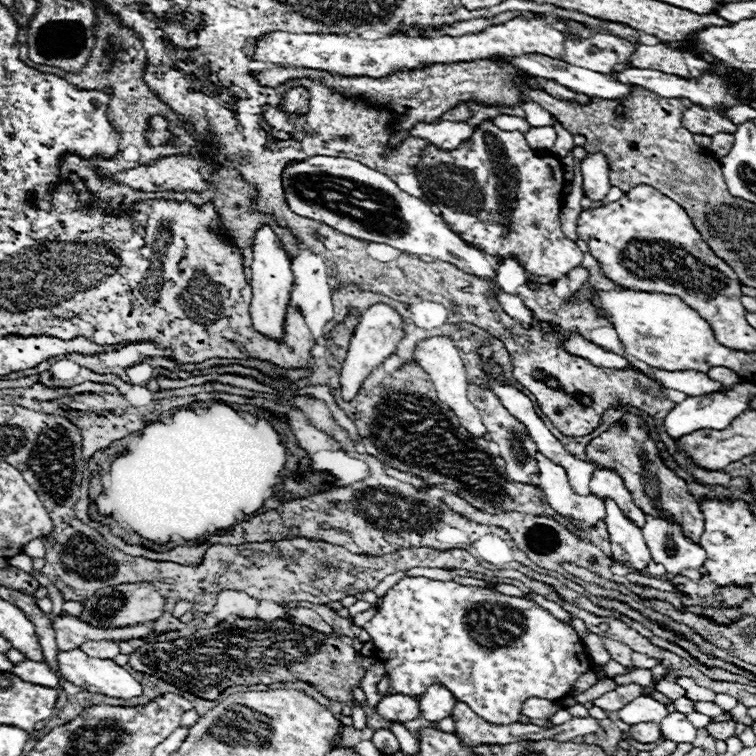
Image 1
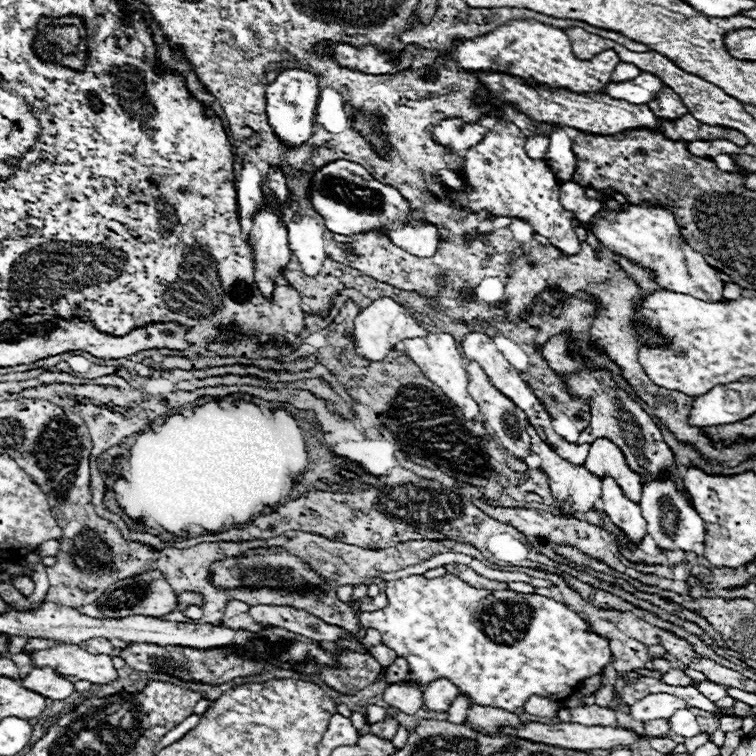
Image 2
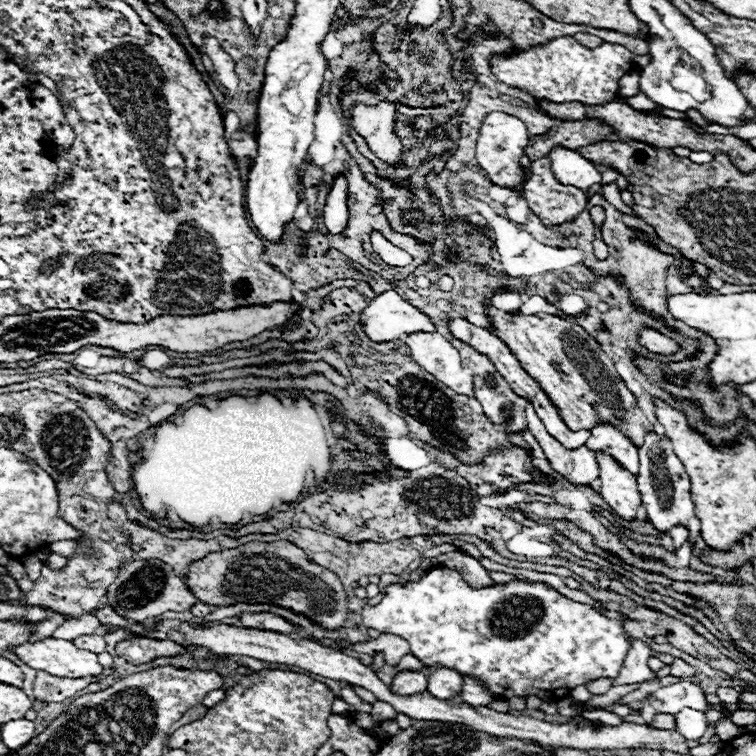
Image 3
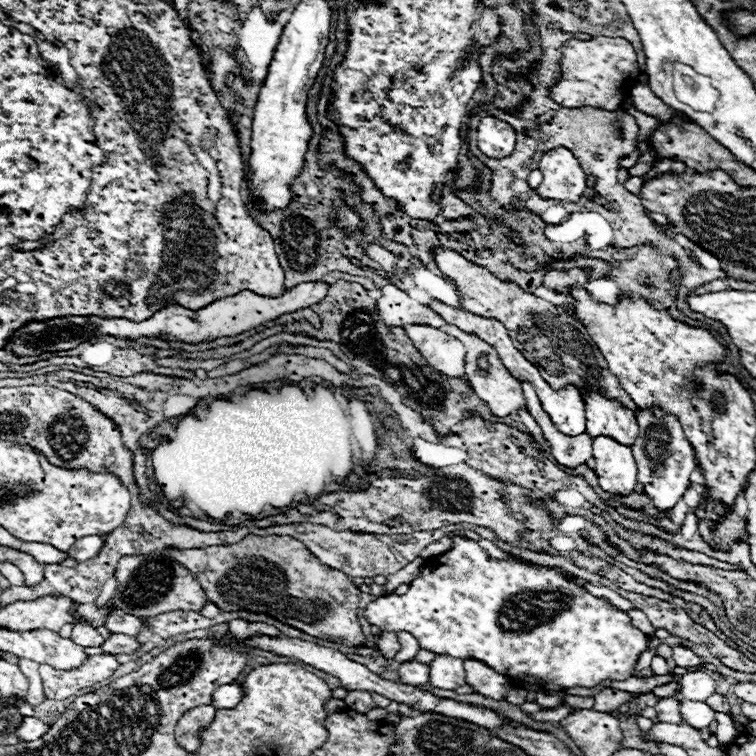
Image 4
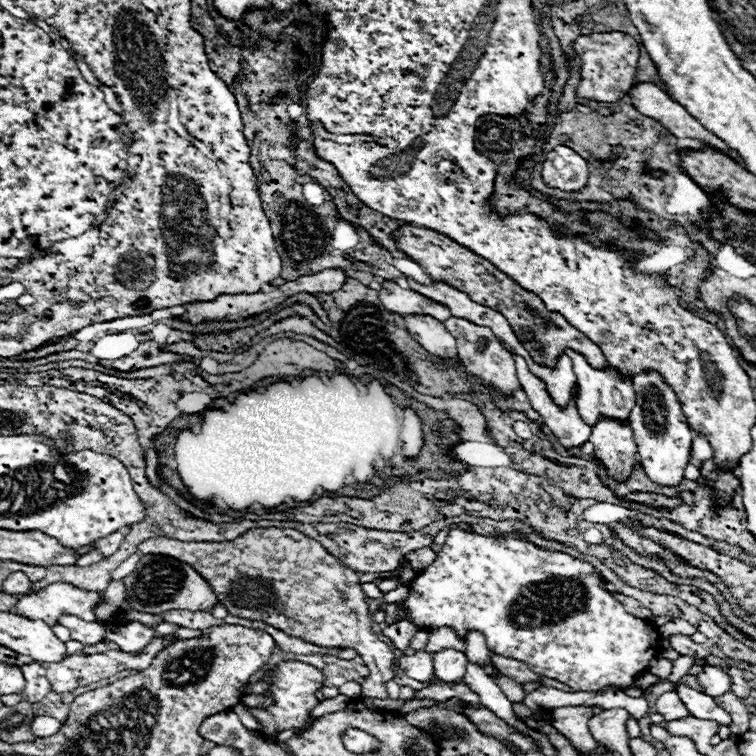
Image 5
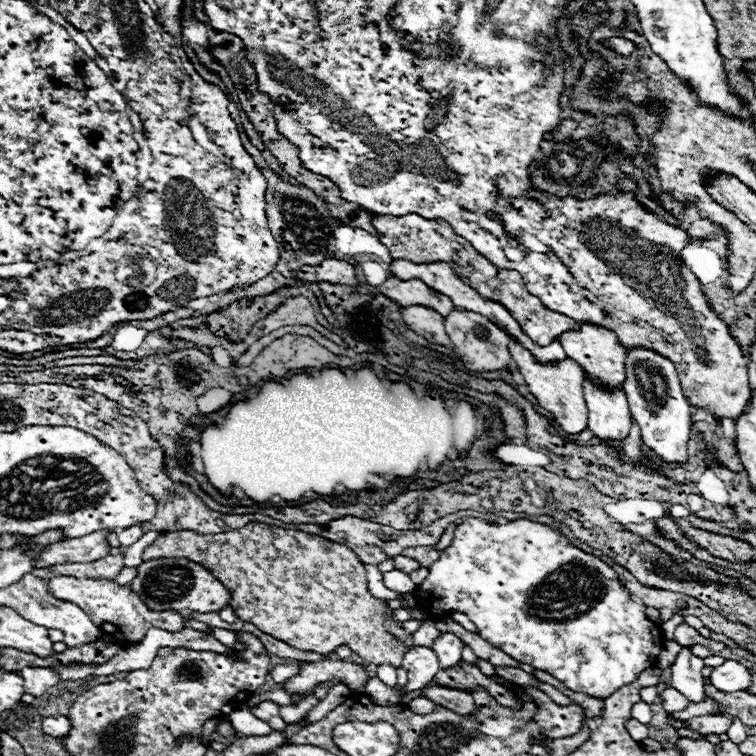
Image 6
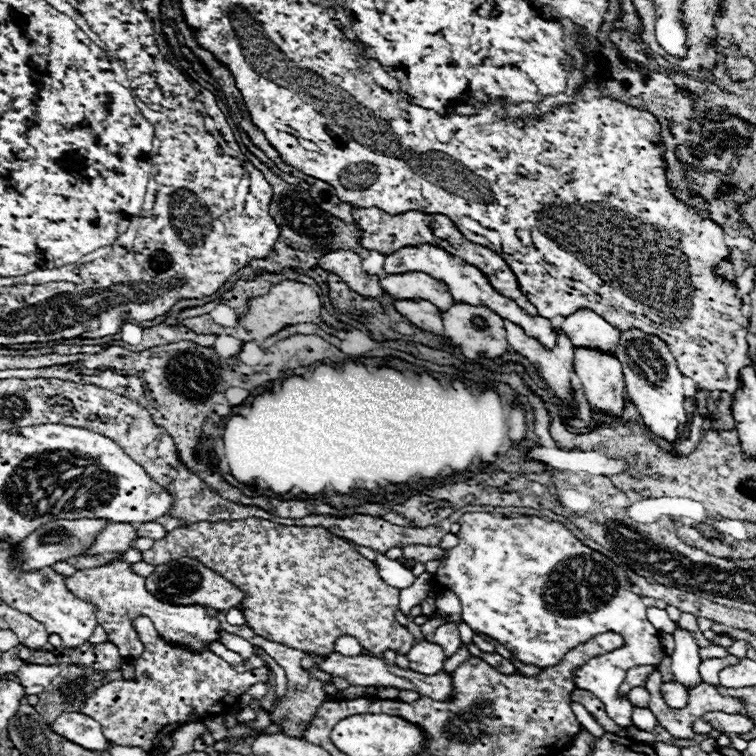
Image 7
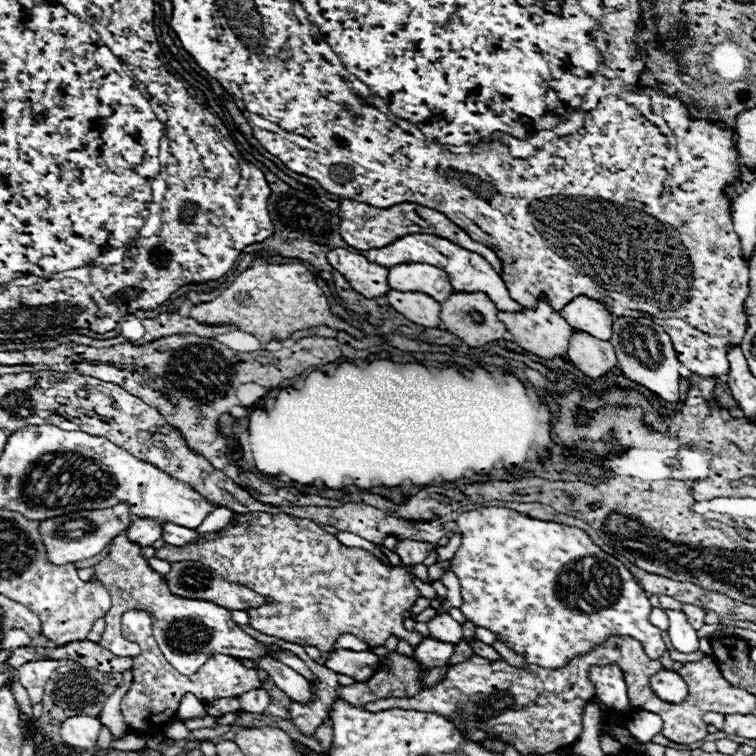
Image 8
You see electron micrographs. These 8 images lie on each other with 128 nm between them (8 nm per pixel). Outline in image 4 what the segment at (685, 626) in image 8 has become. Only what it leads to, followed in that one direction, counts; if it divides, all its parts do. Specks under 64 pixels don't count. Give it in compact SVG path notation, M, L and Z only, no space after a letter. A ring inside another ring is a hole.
M684 700L680 706L682 720L688 722L690 726L696 726L700 730L708 728L714 720L714 710L706 702L694 702L694 700Z

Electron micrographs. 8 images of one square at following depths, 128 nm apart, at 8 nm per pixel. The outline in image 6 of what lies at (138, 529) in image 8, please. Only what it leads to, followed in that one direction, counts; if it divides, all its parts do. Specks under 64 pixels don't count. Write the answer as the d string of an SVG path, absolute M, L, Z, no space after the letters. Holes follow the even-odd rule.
M98 530L84 538L56 542L40 556L36 566L46 568L46 566L64 564L64 562L94 562L98 558L104 558L110 554L110 546L106 540L108 534L110 530Z

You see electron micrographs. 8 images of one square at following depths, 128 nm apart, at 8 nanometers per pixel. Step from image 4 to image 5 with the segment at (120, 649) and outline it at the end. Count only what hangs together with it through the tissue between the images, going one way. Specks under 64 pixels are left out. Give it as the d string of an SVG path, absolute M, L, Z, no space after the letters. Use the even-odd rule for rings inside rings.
M102 641L98 642L96 646L84 646L84 650L82 650L82 654L104 654L104 652L108 652L109 650L120 650L119 646L112 641Z

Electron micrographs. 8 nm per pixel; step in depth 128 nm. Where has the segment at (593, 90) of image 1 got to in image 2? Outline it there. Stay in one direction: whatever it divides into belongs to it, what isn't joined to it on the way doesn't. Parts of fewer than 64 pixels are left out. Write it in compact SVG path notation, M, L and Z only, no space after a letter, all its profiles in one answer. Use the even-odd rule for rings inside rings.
M644 72L632 82L622 82L622 84L612 82L612 86L608 86L608 96L626 98L632 104L648 104L650 100L658 98L658 94L664 86L666 84L656 74Z

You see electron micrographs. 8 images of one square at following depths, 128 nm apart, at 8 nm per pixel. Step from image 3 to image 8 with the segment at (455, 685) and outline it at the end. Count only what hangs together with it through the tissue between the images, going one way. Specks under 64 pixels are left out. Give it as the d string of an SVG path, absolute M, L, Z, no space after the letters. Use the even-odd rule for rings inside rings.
M436 614L426 624L430 628L432 638L436 640L450 644L458 644L462 640L462 624L458 624L450 614Z

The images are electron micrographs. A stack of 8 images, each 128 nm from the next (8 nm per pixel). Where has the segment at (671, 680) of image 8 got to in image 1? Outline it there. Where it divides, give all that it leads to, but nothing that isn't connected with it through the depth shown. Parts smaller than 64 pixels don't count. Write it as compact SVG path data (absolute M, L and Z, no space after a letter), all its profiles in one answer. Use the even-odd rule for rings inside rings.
M640 722L640 724L630 726L630 738L634 738L636 742L648 744L648 742L656 742L660 736L662 736L660 724L654 724L654 722Z

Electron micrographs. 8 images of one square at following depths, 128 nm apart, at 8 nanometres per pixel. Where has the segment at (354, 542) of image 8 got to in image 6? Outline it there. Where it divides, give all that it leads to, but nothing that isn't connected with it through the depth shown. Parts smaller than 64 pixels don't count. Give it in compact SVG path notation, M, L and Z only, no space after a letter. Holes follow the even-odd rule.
M396 568L384 574L384 584L386 584L386 588L402 592L402 594L414 590L414 582L410 580L410 576L406 572L402 572L402 570L396 570Z

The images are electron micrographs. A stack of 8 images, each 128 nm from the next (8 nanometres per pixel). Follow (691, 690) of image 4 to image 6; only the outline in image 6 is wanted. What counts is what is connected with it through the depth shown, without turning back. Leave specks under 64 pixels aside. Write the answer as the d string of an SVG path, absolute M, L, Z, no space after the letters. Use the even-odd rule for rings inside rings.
M726 660L722 666L712 670L712 676L708 680L722 692L738 692L752 686L752 672L740 662Z

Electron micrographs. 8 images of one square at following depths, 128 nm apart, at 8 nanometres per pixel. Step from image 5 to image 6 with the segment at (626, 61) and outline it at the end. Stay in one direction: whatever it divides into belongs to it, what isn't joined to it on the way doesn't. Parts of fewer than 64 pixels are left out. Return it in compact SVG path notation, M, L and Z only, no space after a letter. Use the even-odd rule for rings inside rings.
M610 38L608 40L608 48L612 48L618 54L624 54L626 56L626 54L630 54L634 50L634 44L630 40L626 40L626 38Z

